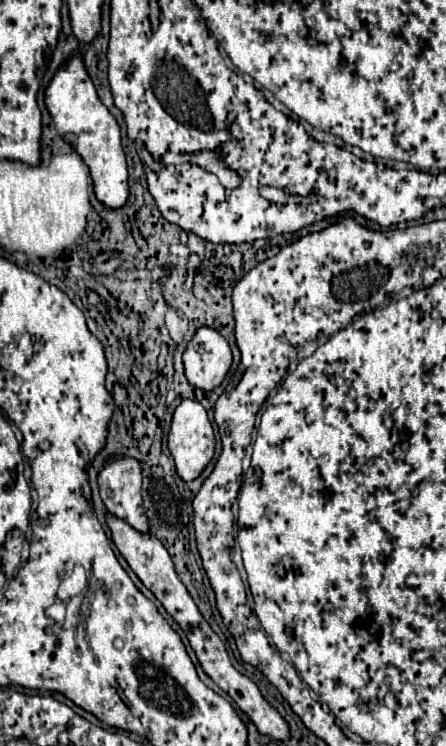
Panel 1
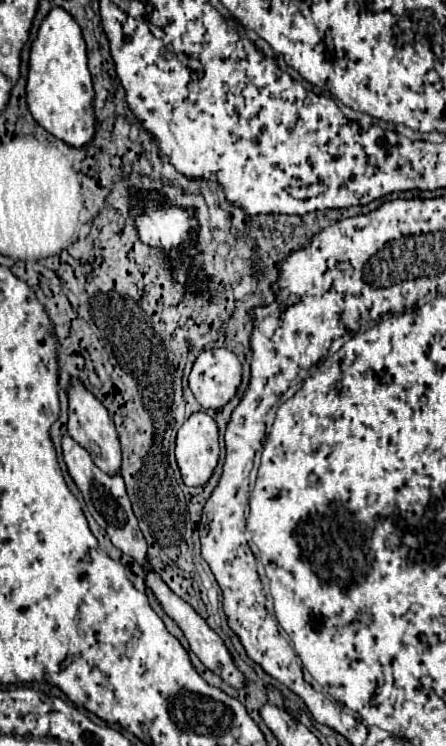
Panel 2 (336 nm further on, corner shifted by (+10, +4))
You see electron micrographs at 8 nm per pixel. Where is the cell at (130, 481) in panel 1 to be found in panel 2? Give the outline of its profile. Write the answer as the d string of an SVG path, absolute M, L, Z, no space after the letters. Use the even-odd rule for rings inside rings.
M71 378L67 386L69 394L69 436L79 442L93 458L93 462L107 474L117 474L121 468L121 448L115 432L115 424L107 412L107 408L83 386L79 378Z

